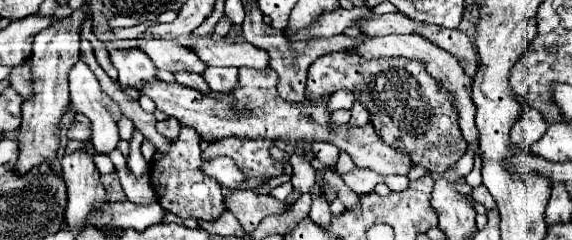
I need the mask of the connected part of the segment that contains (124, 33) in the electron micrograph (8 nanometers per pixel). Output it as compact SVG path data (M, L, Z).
M145 21L142 24L139 24L137 26L133 26L130 28L118 28L114 29L114 33L116 35L117 39L133 39L140 37L140 34L145 33L145 31L148 29L148 27L155 26L156 23L154 21Z

